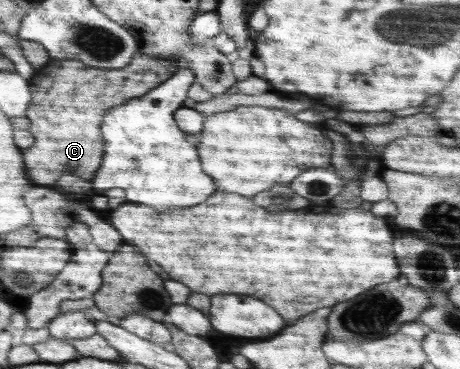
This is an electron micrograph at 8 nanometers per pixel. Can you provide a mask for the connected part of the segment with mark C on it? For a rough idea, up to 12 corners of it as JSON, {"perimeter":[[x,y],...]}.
{"perimeter":[[137,52],[101,69],[49,59],[30,78],[36,184],[90,180],[108,109],[176,71]]}

